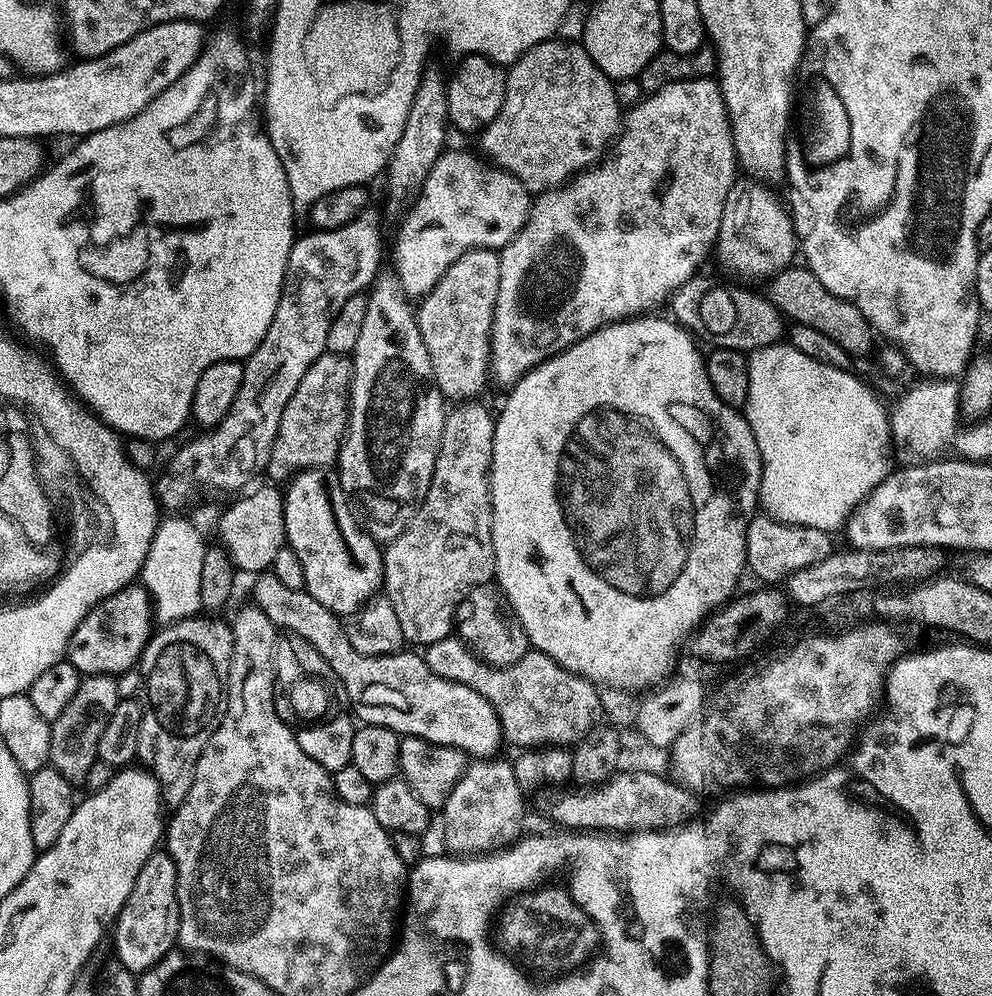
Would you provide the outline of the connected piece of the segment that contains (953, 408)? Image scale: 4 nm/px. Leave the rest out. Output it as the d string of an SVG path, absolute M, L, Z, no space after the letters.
M936 378L933 379L931 382L924 382L928 384L920 384L917 386L917 388L912 388L909 390L908 393L905 394L903 400L902 400L902 407L896 409L895 411L892 410L890 414L890 427L892 429L892 438L893 441L897 445L900 444L904 448L909 448L910 451L913 452L916 456L922 456L921 458L932 458L935 457L937 454L935 452L940 452L943 450L944 447L947 446L948 443L952 440L952 435L956 432L956 422L958 423L958 411L957 411L957 385L955 383L949 382L947 379L944 378Z

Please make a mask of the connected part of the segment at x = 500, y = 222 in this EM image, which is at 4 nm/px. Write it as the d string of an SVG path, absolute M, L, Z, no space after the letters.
M447 149L439 156L417 193L400 233L396 236L396 249L392 256L396 259L396 276L403 295L424 298L434 285L446 274L448 267L471 248L499 250L516 235L528 217L532 200L531 193L519 176L497 165L490 165L468 150Z

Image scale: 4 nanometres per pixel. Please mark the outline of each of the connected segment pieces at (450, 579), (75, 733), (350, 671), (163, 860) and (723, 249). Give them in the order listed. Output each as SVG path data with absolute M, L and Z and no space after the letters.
M460 402L457 408L449 407L444 417L442 426L442 438L438 446L438 454L434 462L434 474L430 486L424 491L424 495L418 507L412 513L412 519L403 525L404 528L392 540L389 548L383 549L384 554L384 583L386 599L389 604L394 606L394 614L398 614L398 622L402 626L402 634L409 645L421 644L427 646L438 642L442 638L453 635L454 615L456 606L460 603L462 597L476 587L477 584L489 583L496 574L496 555L494 554L494 538L492 537L492 451L494 450L494 434L496 433L496 421L493 413L488 413L480 402Z
M88 676L81 679L80 689L74 694L70 706L66 706L60 717L51 721L50 764L72 785L80 786L91 772L93 775L98 764L98 742L102 738L102 730L106 730L108 716L121 699L121 690L113 677Z
M271 570L260 572L255 580L256 585L252 588L255 607L262 609L277 629L284 631L285 628L293 637L301 636L312 643L314 649L330 664L335 679L345 686L349 697L362 695L364 688L372 688L372 684L384 684L389 694L386 708L380 708L380 700L376 700L376 708L372 709L372 700L368 700L364 707L371 710L371 723L395 729L399 729L400 724L408 724L407 731L411 735L458 748L472 758L492 758L499 753L496 751L500 748L500 739L505 739L505 730L501 727L499 713L492 703L482 698L482 694L438 678L438 674L434 674L424 661L423 655L415 656L412 650L395 652L393 656L358 654L341 617L322 606L322 602L315 600L308 591L286 586Z
M157 850L146 858L142 870L138 870L134 890L130 890L120 915L114 921L115 928L119 967L133 974L147 972L166 953L177 947L180 939L180 911L176 893L176 863L167 851Z
M758 182L739 185L722 214L722 226L716 236L714 256L728 272L744 280L764 280L776 276L792 258L792 224L776 205L769 189Z

